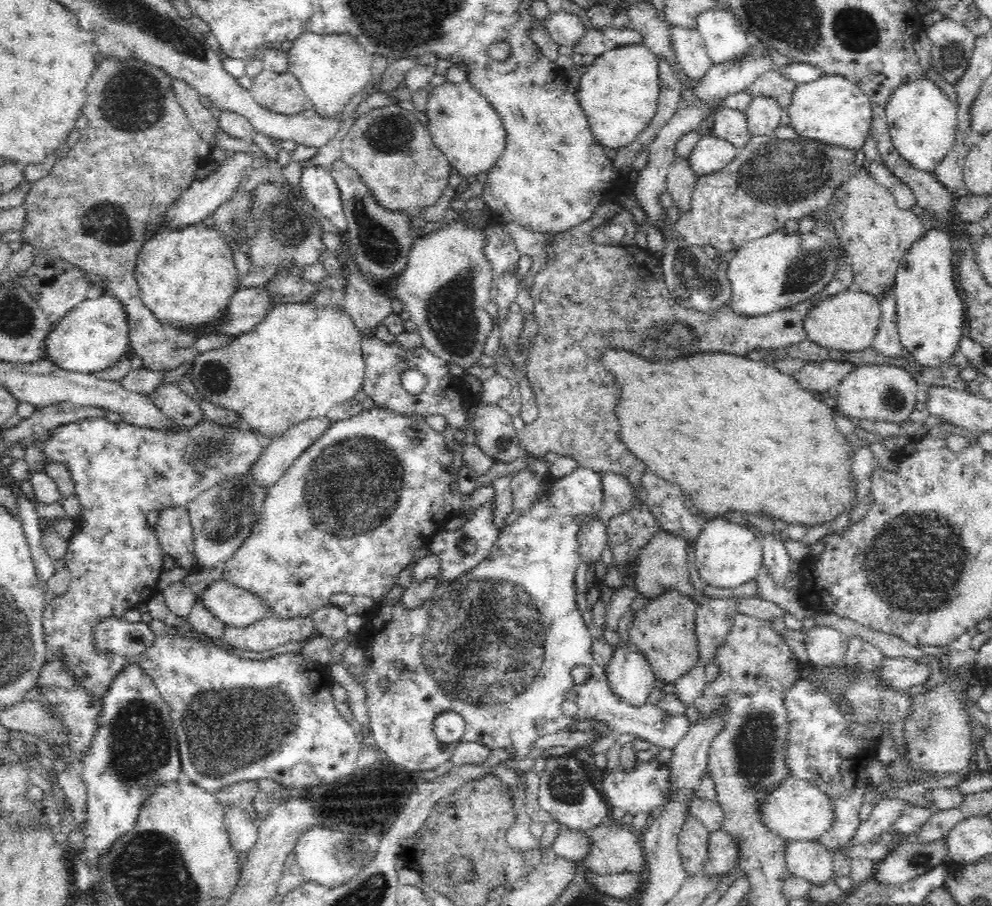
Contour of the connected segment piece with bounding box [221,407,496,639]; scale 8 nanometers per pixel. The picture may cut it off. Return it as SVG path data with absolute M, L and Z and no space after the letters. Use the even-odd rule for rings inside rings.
M379 407L371 411L362 411L349 419L335 422L326 416L320 418L309 418L300 424L291 427L287 432L272 439L268 446L261 448L260 456L251 464L249 472L254 475L260 484L270 486L268 497L259 516L258 522L253 526L248 538L242 546L222 564L221 577L232 584L250 591L256 595L264 607L266 614L278 619L292 619L296 617L312 617L316 625L316 635L333 636L334 638L348 639L351 634L346 627L346 612L343 607L352 602L352 597L361 594L371 596L373 599L382 600L386 594L396 586L398 574L404 568L411 567L414 554L422 547L428 547L431 538L441 529L450 516L466 513L470 509L478 510L484 505L494 506L496 502L496 490L490 484L487 487L477 489L471 498L466 498L459 492L450 491L452 484L452 453L444 438L430 429L424 417L420 415L399 415L386 412Z

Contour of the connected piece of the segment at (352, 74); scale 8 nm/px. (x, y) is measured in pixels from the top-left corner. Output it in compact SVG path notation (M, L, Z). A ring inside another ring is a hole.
M306 32L300 35L287 53L290 71L301 84L304 94L313 102L313 109L328 121L340 117L346 104L356 92L372 78L373 55L368 54L362 45L350 35L319 35Z

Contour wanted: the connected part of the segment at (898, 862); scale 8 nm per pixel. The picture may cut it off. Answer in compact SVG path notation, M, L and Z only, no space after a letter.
M947 836L933 842L902 843L893 847L888 858L884 858L878 866L877 873L873 878L887 884L903 884L910 880L915 880L918 876L923 876L926 872L930 872L932 868L945 864L945 857L950 852Z

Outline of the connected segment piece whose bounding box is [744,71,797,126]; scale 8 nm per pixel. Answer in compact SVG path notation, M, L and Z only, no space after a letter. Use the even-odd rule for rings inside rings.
M764 71L752 84L748 84L744 91L752 98L763 96L776 99L783 113L781 124L786 126L790 124L790 118L787 113L796 87L794 83L784 79L776 71Z

